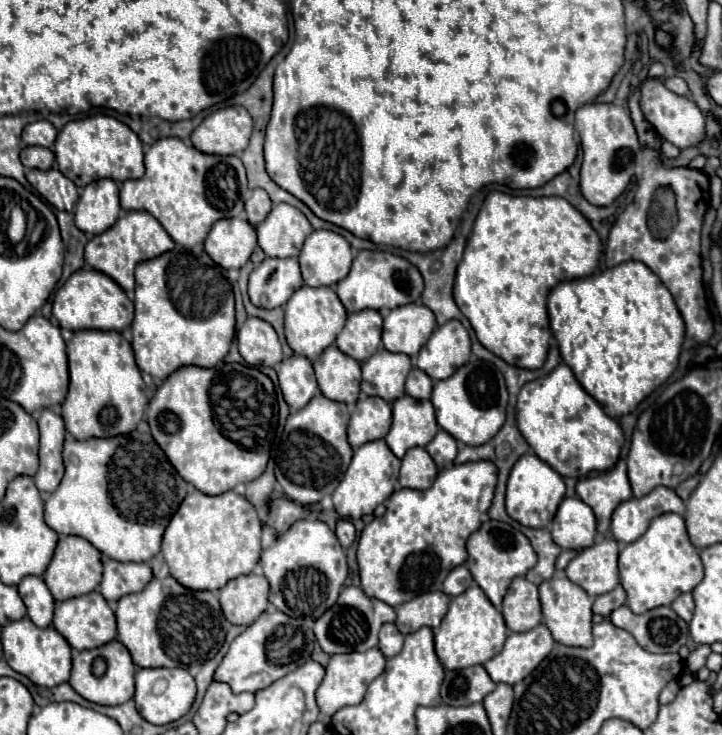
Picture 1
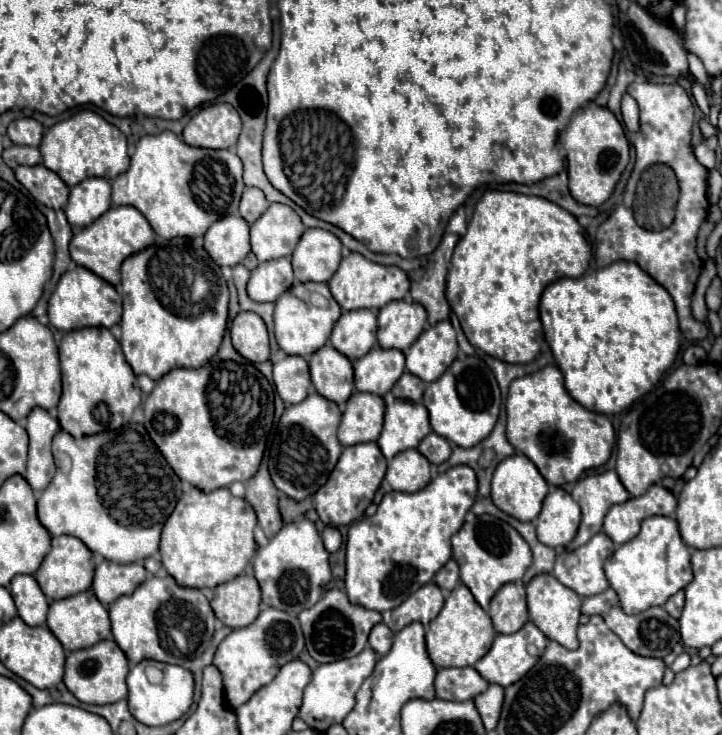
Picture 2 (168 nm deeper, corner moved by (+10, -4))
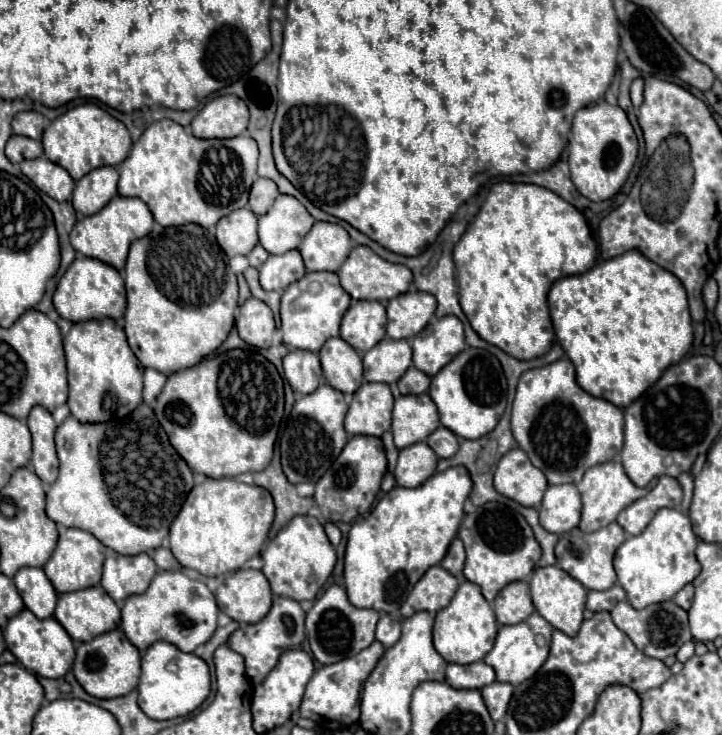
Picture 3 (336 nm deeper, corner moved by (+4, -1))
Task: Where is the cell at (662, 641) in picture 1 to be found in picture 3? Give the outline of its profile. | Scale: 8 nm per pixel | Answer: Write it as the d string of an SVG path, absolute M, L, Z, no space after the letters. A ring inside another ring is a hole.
M618 601L618 605L612 609L612 621L618 629L622 629L632 643L648 657L654 659L666 659L668 655L676 655L676 651L692 639L690 627L688 627L688 613L678 607L674 601L664 601L650 605L646 609L634 609L628 601Z

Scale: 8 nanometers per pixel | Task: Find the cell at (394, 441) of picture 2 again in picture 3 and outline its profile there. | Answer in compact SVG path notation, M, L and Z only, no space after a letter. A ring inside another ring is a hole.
M402 395L394 403L392 417L392 435L396 449L410 447L418 441L426 441L426 437L440 427L438 411L434 401L422 395Z

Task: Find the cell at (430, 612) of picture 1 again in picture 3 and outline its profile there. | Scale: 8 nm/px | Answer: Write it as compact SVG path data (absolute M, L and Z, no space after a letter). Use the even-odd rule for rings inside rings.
M440 565L430 567L424 573L424 577L414 585L408 599L402 603L402 607L400 607L402 619L412 617L418 611L436 613L436 611L444 609L450 603L450 599L454 597L456 587L458 587L458 579L454 575L450 575Z

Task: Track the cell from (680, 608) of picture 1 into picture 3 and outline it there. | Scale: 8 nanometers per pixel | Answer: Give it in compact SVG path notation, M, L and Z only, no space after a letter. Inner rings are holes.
M688 583L684 589L680 589L676 595L674 595L674 603L682 609L690 609L690 603L692 603L692 597L694 597L694 587Z

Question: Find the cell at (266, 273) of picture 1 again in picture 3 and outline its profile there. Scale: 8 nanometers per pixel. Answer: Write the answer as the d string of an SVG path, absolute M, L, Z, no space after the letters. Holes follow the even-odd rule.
M298 251L284 255L270 255L260 267L260 285L266 291L284 291L290 283L300 281L306 275L302 257Z

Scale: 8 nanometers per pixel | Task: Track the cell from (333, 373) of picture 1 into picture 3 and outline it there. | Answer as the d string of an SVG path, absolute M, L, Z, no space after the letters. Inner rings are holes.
M332 337L320 349L326 383L340 393L354 393L362 385L362 359L342 337Z

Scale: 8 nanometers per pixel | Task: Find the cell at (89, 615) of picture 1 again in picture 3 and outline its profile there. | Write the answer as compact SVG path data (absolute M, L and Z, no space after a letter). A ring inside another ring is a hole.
M100 585L82 589L82 591L74 591L74 593L62 593L58 597L54 617L60 621L60 625L66 629L66 633L74 641L90 641L102 633L108 633L110 629L120 627L120 609Z

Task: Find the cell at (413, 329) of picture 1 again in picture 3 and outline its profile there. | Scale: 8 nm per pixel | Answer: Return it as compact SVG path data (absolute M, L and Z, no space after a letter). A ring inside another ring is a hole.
M404 293L388 301L386 335L390 339L412 339L426 325L436 311L436 299L430 293Z

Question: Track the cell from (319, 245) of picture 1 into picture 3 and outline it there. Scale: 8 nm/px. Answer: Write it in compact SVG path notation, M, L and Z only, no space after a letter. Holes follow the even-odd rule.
M316 221L310 233L302 239L300 253L308 271L336 273L352 249L350 235L336 223Z

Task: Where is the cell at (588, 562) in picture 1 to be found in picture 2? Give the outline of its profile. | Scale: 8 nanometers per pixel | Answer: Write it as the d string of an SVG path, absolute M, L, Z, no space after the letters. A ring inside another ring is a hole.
M598 532L588 544L576 550L560 550L552 574L580 596L600 594L608 588L602 566L614 548L614 542L604 532Z

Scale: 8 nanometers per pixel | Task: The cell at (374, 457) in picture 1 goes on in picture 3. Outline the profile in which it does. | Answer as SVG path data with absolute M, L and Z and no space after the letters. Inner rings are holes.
M352 437L346 443L340 457L334 461L334 465L316 483L314 499L318 503L322 517L332 523L338 521L350 523L358 515L364 515L372 507L380 491L384 473L386 473L386 451L382 441L378 437Z

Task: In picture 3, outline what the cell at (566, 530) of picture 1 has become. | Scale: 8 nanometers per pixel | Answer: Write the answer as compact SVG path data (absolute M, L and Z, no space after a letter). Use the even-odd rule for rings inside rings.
M550 485L540 503L540 525L554 535L568 533L580 523L582 501L576 485Z

